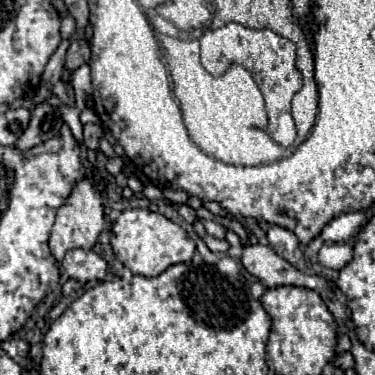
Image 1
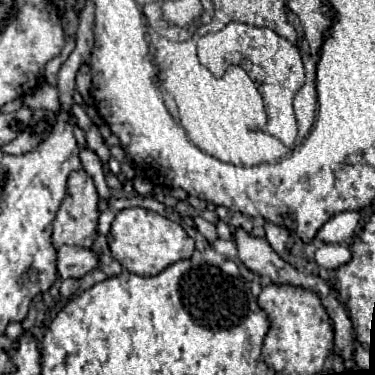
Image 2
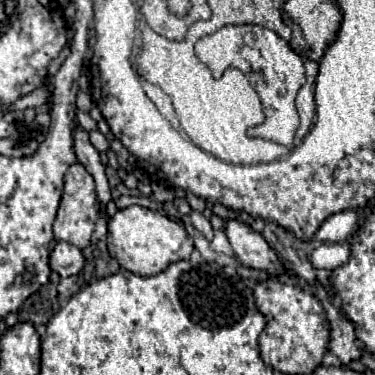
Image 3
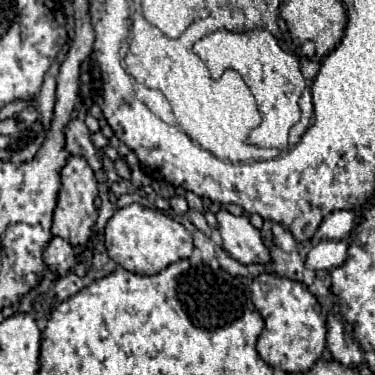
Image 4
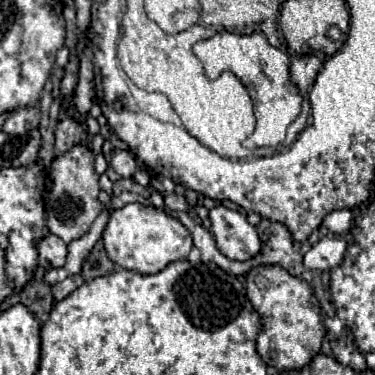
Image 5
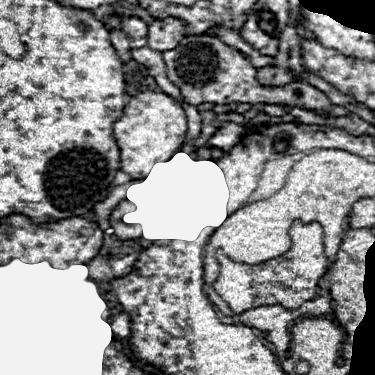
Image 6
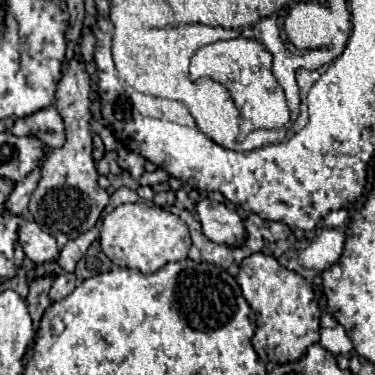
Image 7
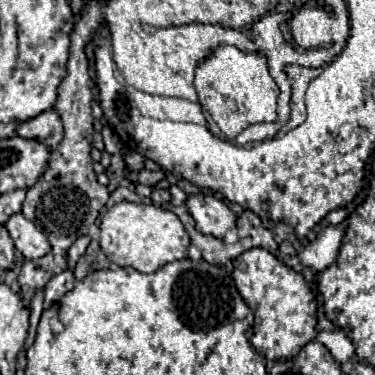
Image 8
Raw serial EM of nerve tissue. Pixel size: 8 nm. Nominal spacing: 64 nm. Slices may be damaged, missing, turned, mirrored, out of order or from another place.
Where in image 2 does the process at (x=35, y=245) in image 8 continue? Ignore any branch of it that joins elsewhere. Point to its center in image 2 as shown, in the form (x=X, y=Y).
(x=72, y=263)

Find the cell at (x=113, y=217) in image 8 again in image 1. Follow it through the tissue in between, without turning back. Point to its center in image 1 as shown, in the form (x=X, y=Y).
(x=146, y=242)

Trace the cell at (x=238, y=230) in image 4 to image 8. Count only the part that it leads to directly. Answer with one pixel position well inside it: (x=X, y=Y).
(x=213, y=217)

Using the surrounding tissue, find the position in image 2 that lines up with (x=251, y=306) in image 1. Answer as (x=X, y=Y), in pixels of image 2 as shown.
(x=251, y=306)

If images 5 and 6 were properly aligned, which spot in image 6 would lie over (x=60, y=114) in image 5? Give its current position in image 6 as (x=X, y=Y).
(x=290, y=82)

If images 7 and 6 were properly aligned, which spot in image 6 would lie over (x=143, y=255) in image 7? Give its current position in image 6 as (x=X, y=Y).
(x=133, y=128)

